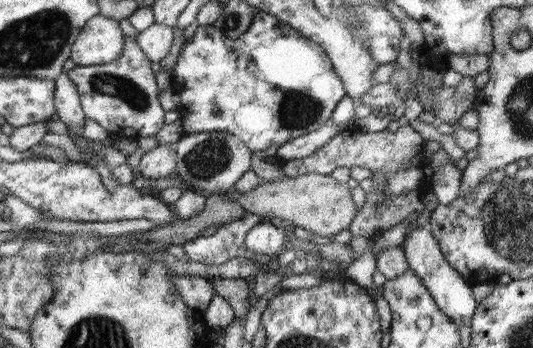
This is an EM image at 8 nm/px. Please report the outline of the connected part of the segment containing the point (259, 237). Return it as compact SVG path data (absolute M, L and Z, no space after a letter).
M257 223L250 232L247 232L245 246L254 255L270 255L276 257L284 251L285 232L272 223Z

